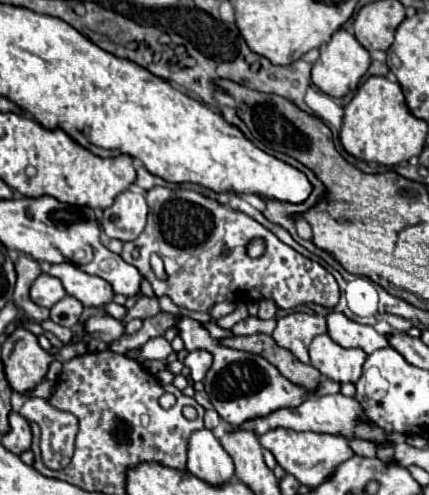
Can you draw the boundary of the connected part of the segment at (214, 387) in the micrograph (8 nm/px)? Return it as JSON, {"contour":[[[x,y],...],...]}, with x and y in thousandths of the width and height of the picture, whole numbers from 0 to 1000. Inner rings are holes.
{"contour":[[[424,636],[410,648],[410,665],[415,665],[415,677],[429,685],[429,697],[438,709],[480,705],[499,717],[499,733],[471,774],[476,774],[476,790],[485,794],[490,814],[499,818],[503,834],[536,859],[555,863],[583,846],[625,842],[629,834],[639,834],[648,826],[685,826],[699,814],[709,814],[718,802],[746,802],[746,798],[793,790],[793,778],[783,770],[769,770],[765,762],[746,762],[746,774],[732,790],[685,778],[681,770],[657,762],[653,749],[634,733],[625,733],[615,721],[508,697],[508,689],[490,679],[476,653],[466,653],[438,636]]]}

